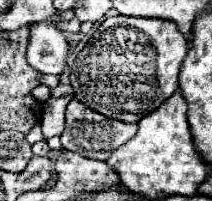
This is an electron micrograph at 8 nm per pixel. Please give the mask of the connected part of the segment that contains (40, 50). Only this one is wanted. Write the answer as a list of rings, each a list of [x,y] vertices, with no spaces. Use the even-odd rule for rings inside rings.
[[[38,23],[30,33],[28,63],[40,73],[60,75],[66,69],[68,43],[52,23]]]

